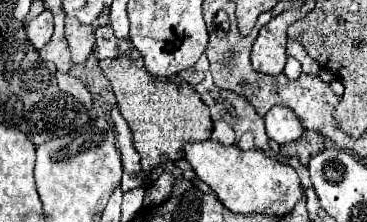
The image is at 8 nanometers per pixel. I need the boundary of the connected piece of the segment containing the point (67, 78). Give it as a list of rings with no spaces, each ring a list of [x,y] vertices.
[[[58,71],[58,73],[56,73],[56,79],[58,79],[58,87],[60,87],[60,91],[64,91],[64,93],[76,97],[82,105],[86,105],[86,109],[92,107],[92,97],[90,97],[88,89],[86,89],[76,77]]]

